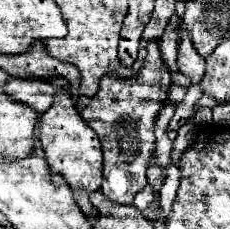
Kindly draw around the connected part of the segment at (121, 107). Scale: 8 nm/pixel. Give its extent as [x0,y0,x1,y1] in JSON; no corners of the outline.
[81,40,171,204]

